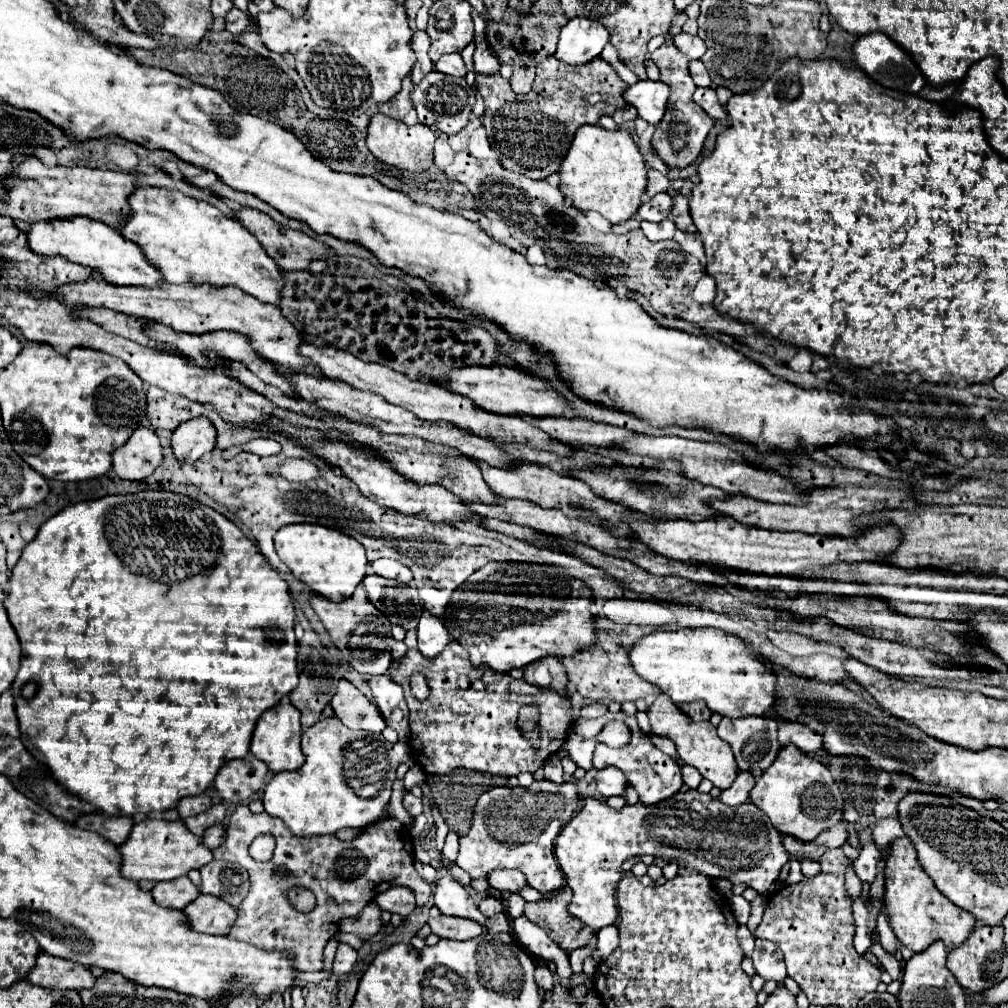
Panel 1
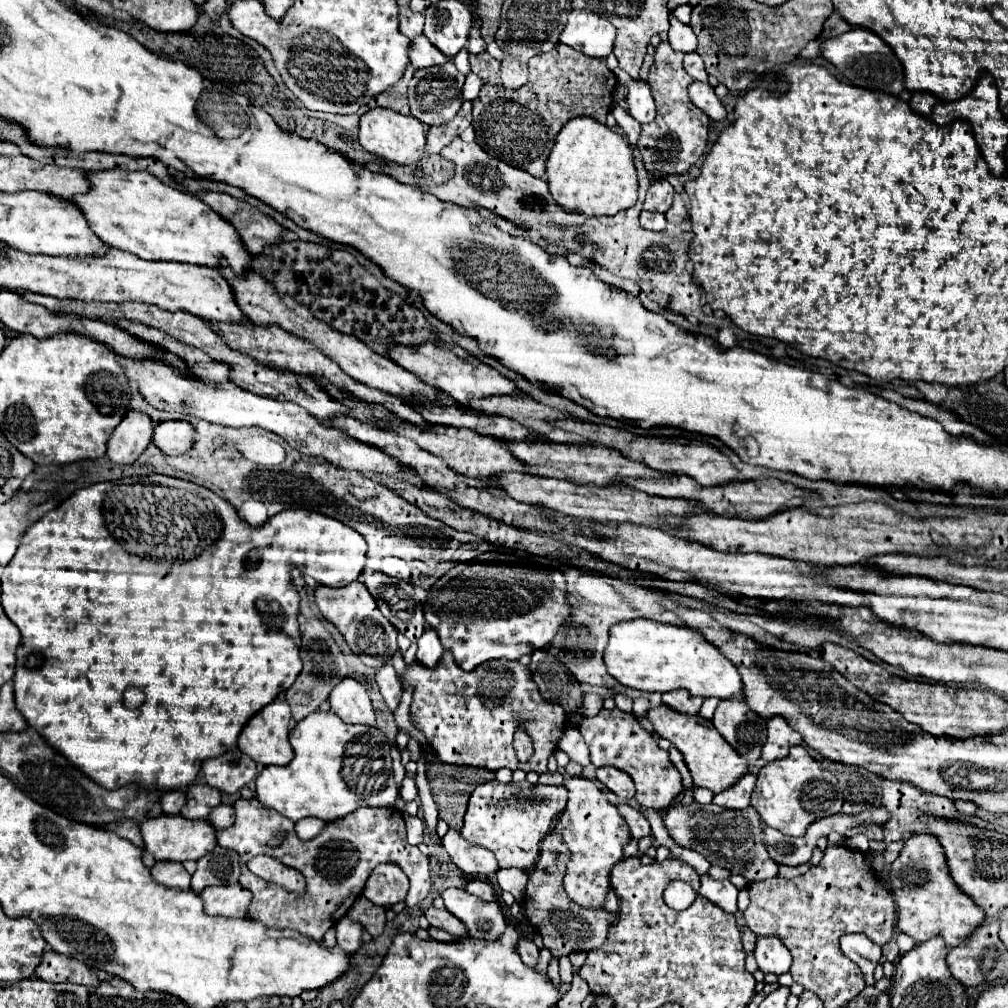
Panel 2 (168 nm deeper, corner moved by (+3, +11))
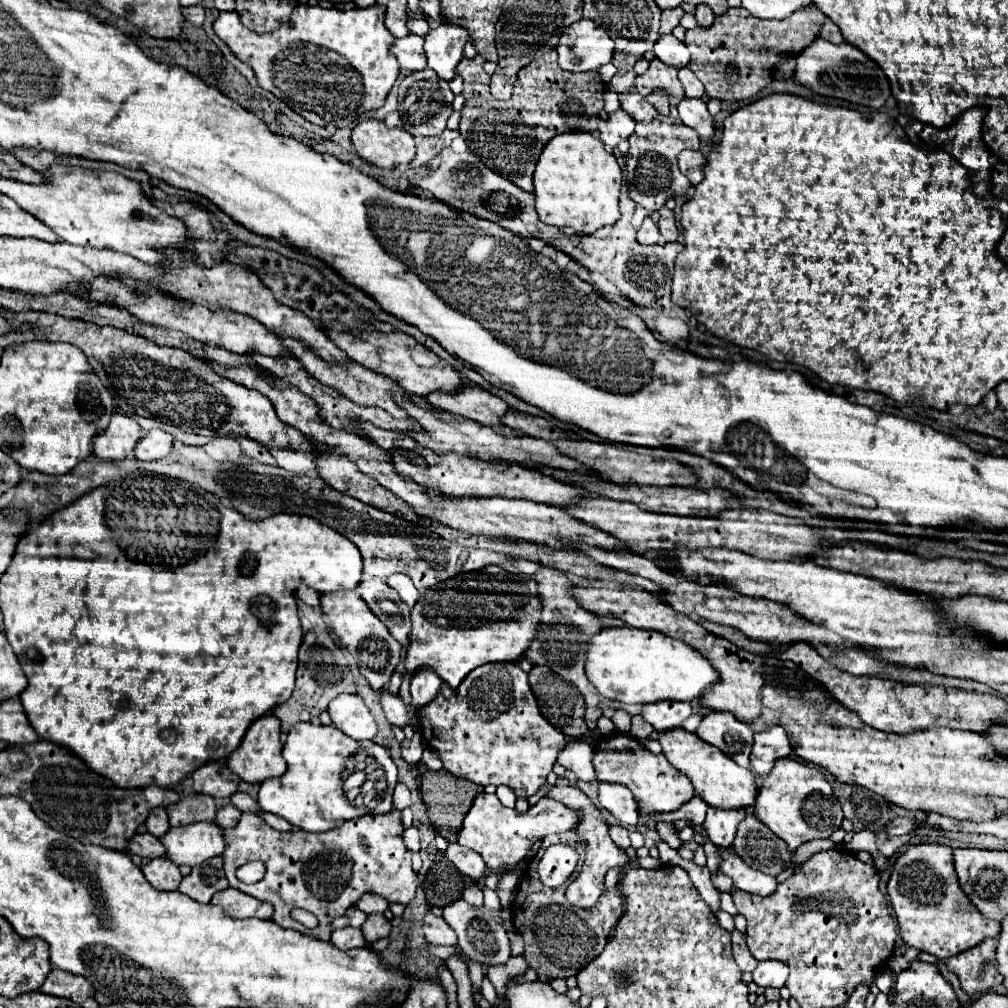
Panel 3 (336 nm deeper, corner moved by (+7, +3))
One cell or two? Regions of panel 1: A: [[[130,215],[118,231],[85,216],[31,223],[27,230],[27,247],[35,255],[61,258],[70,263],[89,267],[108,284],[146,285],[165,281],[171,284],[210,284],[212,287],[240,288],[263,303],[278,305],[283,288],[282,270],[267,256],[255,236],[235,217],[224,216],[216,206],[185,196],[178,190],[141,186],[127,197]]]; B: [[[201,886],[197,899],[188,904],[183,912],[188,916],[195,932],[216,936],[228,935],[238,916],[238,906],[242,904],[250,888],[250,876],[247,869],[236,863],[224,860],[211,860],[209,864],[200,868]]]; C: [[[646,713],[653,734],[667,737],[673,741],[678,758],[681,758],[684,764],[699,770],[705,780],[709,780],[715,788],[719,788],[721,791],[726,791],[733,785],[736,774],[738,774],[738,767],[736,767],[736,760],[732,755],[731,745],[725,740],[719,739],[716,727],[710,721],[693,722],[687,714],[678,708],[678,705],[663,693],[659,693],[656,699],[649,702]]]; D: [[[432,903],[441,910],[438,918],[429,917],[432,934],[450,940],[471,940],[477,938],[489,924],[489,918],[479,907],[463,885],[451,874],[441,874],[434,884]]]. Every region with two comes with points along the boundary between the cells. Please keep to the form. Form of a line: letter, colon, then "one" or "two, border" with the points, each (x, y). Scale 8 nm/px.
A: two, border (118, 230), (126, 239), (138, 247), (145, 258), (166, 280)
B: two, border (200, 893), (209, 893), (237, 907)
C: one
D: two, border (442, 915), (464, 917), (476, 921), (484, 928)

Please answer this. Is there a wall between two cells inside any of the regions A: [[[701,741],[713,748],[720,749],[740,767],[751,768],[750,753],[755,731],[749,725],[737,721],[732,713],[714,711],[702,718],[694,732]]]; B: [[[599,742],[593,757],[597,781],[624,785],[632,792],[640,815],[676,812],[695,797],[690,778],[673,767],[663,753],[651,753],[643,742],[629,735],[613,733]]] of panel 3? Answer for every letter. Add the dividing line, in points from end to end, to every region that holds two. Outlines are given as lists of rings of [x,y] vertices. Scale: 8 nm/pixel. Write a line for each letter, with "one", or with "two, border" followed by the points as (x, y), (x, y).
A: one
B: one

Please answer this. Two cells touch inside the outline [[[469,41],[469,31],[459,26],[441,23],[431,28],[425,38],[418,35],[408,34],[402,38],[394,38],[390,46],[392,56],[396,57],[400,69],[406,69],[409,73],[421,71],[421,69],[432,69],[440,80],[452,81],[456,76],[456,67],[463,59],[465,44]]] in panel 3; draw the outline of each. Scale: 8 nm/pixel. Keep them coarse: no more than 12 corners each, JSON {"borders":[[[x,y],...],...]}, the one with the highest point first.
{"borders":[[[443,22],[423,46],[427,69],[452,81],[469,31]],[[408,34],[390,46],[400,69],[427,68],[425,38]]]}

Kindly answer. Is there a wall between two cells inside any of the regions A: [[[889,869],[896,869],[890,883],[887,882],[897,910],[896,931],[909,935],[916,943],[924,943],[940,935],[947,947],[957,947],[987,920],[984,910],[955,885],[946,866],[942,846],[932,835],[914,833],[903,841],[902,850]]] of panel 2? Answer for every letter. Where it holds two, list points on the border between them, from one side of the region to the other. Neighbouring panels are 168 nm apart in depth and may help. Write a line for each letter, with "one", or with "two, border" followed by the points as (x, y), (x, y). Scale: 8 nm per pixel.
A: one

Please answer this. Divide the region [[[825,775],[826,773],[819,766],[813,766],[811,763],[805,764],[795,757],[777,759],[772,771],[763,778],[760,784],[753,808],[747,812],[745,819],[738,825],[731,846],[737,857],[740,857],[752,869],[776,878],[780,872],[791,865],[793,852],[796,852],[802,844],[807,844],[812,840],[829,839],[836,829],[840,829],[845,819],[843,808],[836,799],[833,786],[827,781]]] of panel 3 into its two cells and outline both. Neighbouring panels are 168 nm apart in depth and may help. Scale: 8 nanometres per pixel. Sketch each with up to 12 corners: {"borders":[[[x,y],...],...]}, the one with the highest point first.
{"borders":[[[775,761],[751,811],[796,852],[845,819],[819,766]],[[750,810],[731,849],[776,878],[793,852]]]}

